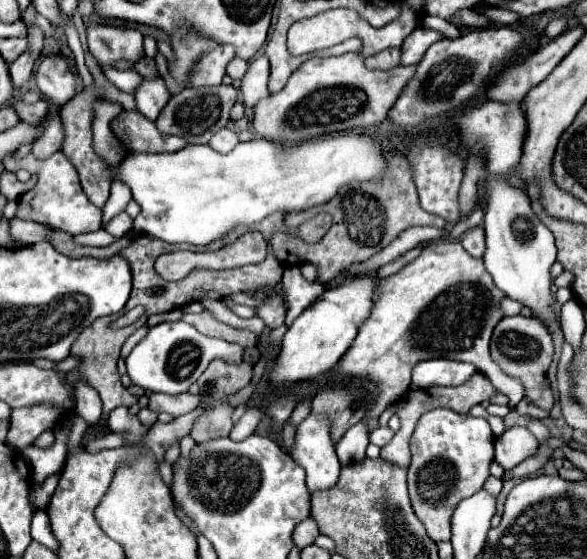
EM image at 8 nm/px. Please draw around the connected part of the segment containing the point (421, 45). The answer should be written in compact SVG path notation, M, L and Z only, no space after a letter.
M423 25L417 27L417 29L405 39L405 43L403 43L403 47L401 47L401 53L403 53L401 65L419 63L421 57L425 55L425 51L427 51L433 43L437 43L437 41L441 41L441 39L445 39L443 33L433 31L433 29L429 29L429 27L423 27Z

